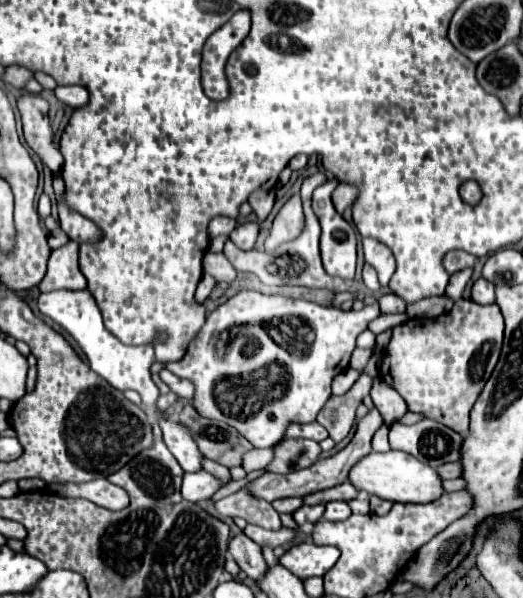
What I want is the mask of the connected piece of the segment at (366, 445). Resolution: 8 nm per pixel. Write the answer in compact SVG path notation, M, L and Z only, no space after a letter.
M377 409L369 411L359 423L357 423L357 431L355 431L355 437L351 439L351 443L339 451L337 455L329 457L329 459L319 459L317 463L313 463L311 467L307 469L299 469L299 471L291 471L291 473L285 473L285 475L277 475L277 473L265 473L253 481L249 481L245 485L245 489L251 493L251 497L255 499L265 499L269 503L273 503L275 499L283 499L283 497L303 497L307 493L313 493L313 491L321 491L321 489L327 489L327 487L333 487L333 485L339 485L343 481L347 481L349 477L349 471L353 469L355 463L359 463L363 457L367 457L371 453L371 437L373 433L381 427L383 419L379 415Z

